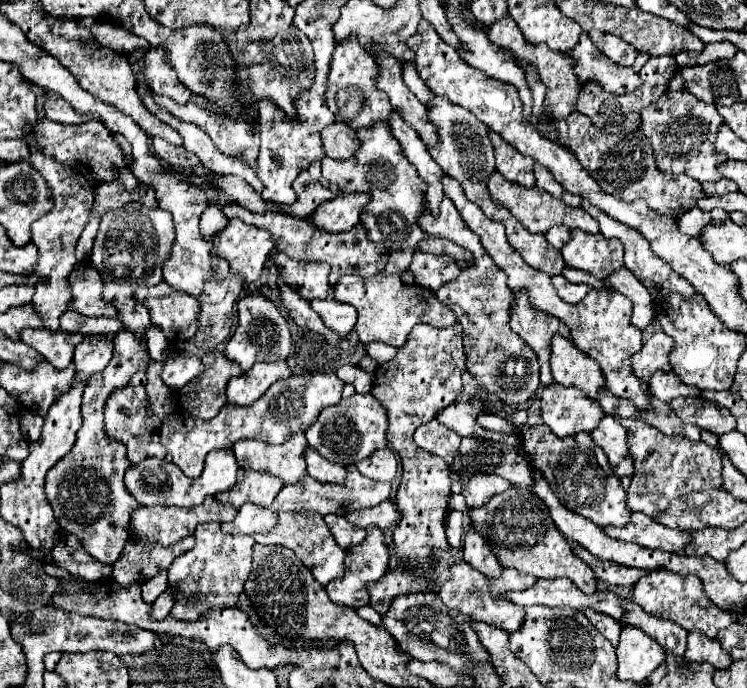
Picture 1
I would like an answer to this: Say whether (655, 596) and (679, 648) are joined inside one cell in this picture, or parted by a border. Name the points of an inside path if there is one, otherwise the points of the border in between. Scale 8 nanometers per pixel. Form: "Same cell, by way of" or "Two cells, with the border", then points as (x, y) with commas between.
Two cells, with the border (632, 600), (645, 613), (650, 613), (658, 618), (676, 623), (688, 632)

